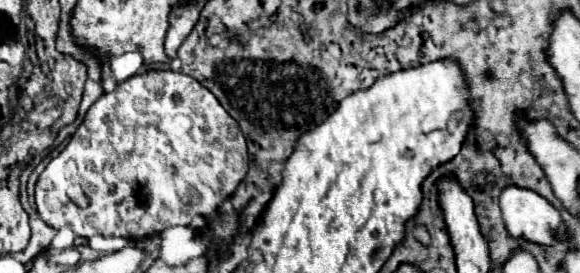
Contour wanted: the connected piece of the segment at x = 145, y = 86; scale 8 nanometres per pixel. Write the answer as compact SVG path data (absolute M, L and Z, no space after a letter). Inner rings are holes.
M148 70L144 74L136 74L130 80L122 82L112 92L102 94L90 106L90 110L86 112L84 122L72 134L68 146L40 174L40 178L36 182L36 208L38 208L40 218L48 226L52 226L54 230L70 228L76 236L84 236L84 238L100 234L104 238L122 236L122 238L136 238L138 240L138 238L146 238L146 236L152 236L152 234L160 234L160 232L164 232L170 226L190 226L194 214L198 214L198 216L214 216L214 212L218 212L222 200L226 196L230 196L236 190L236 186L242 182L242 178L246 176L248 162L250 162L250 158L248 158L248 150L246 150L246 138L244 138L238 122L226 112L226 108L222 108L222 104L216 100L216 96L208 88L204 88L194 78L190 78L190 76L182 74L182 72L174 72L174 70ZM72 184L80 184L82 186L86 198L88 198L88 206L86 208L76 206L68 198L66 192L68 192L68 186L72 186Z

